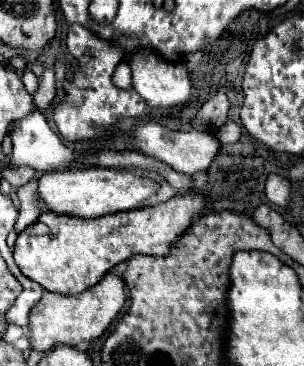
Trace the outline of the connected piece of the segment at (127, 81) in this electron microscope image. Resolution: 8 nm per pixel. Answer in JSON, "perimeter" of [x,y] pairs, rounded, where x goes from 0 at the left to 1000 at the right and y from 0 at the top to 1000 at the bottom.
{"perimeter":[[[391,169],[372,202],[372,230],[391,240],[431,240],[431,191],[418,169]]]}

